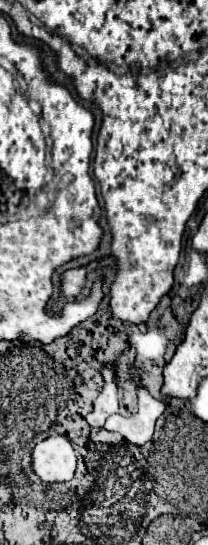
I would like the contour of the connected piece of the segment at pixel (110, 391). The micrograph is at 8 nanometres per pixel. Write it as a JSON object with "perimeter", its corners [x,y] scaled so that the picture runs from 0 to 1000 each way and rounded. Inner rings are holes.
{"perimeter":[[[495,672],[486,675],[486,690],[495,690],[495,716],[466,727],[438,760],[418,763],[428,782],[486,785],[505,778],[505,771],[563,756],[563,686],[553,686],[553,672]]]}

